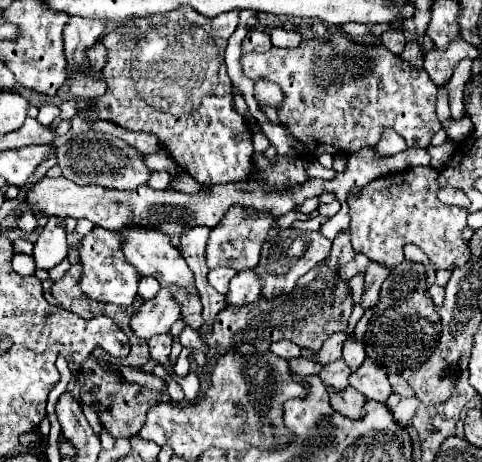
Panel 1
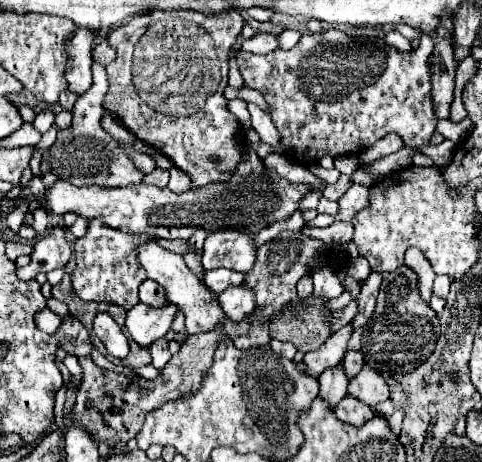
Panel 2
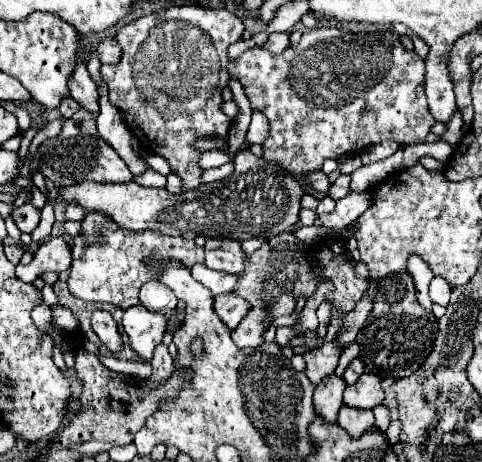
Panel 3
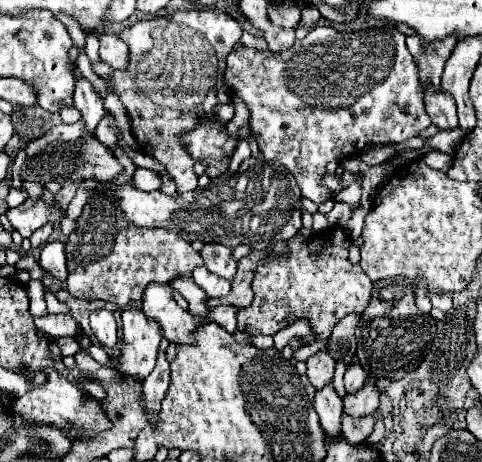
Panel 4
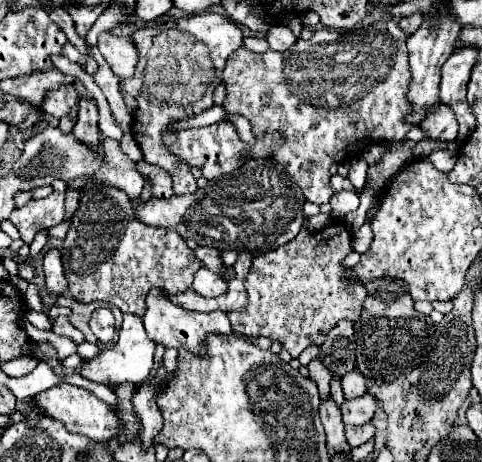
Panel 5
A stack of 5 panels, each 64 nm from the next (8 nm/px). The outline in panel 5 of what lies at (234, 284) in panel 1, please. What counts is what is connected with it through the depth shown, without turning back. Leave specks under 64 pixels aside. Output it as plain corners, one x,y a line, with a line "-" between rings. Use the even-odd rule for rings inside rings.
148,292
148,300
146,300
146,312
144,312
144,326
148,336
158,342
164,344
166,348
186,348
190,352
196,354
204,354
204,338
206,334
214,332
214,334
232,334
232,324
228,320
228,312
192,312
192,310
184,310
180,306
176,306
166,292

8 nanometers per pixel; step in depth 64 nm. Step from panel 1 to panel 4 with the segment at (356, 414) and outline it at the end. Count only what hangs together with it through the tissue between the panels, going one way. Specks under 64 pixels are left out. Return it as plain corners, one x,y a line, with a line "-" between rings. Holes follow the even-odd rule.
344,414
342,416
342,434
348,438
350,444
364,442
374,428
374,416
360,416
360,420

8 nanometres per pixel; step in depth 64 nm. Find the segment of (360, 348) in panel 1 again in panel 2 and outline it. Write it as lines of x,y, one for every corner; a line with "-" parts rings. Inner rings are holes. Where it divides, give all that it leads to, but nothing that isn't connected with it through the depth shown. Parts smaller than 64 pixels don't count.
348,350
346,352
346,356
344,356
344,368
346,368
346,374
348,374
348,378
354,378
360,370
362,370
362,366
364,366
364,356
362,356
362,352
356,352
356,350

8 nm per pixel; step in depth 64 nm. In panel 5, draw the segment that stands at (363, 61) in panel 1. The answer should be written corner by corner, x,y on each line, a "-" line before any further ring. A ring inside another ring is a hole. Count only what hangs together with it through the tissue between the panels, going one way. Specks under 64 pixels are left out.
384,20
352,32
320,28
310,40
300,38
286,54
274,50
256,54
252,50
240,48
228,58
226,70
222,74
226,84
224,108
228,114
242,114
248,118
252,122
254,136
264,136
266,132
282,132
284,150
272,150
272,160
284,166
284,170
304,192
306,200
318,206
326,204
334,194
328,172
330,164
348,160
352,156
352,148
358,148
360,142
398,142
413,127
406,120
413,112
413,106
406,98
411,78
406,38
408,34
402,32
394,20

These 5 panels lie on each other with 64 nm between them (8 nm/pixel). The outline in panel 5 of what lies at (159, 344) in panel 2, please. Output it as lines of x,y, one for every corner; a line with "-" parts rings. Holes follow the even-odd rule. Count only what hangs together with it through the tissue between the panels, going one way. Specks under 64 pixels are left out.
160,364
156,376
142,384
140,390
134,394
132,404
134,404
134,412
140,416
142,420
142,428
138,432
138,438
142,440
144,446
150,446
154,436
160,432
162,428
162,412
158,408
158,398
164,394
166,390
166,366

